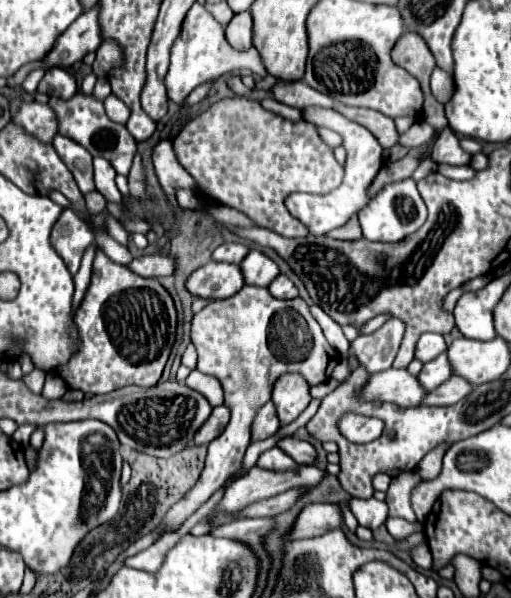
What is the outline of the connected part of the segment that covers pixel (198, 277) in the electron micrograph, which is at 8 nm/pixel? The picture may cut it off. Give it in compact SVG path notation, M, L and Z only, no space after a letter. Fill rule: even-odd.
M215 260L195 270L187 280L187 290L191 294L217 300L229 298L231 294L239 292L243 286L245 278L239 264L227 264Z

